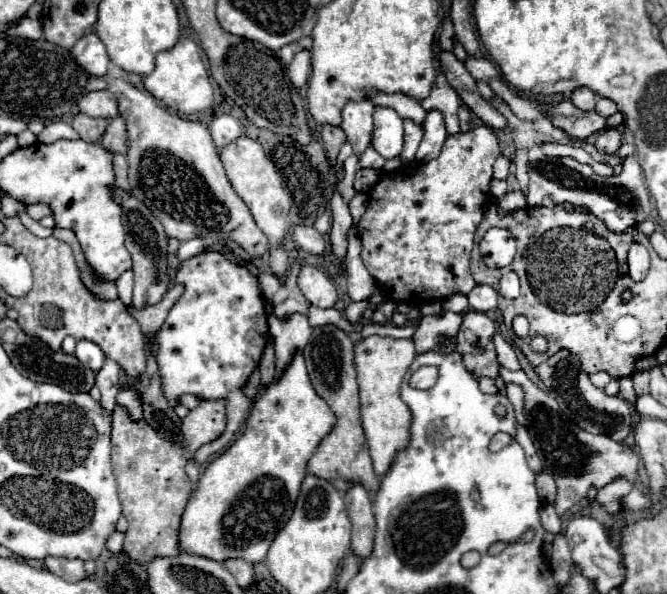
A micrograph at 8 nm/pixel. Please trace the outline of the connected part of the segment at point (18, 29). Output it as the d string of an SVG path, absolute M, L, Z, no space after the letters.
M23 18L23 20L19 20L19 24L7 28L5 34L13 34L13 36L21 36L21 38L29 38L29 40L37 40L37 38L43 36L43 30L41 30L41 22L39 22L39 20Z

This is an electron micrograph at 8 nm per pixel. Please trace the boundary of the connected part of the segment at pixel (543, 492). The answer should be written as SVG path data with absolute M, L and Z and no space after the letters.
M541 470L541 472L537 472L535 484L537 484L539 496L541 496L547 504L553 504L553 502L555 502L555 494L557 494L557 492L555 492L555 480L553 480L553 476L551 476L549 472Z

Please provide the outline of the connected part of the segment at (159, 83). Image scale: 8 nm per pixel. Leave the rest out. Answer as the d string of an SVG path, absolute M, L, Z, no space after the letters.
M183 36L173 48L157 54L155 70L143 78L143 88L181 114L197 114L213 104L213 88L203 64L203 50L195 40Z

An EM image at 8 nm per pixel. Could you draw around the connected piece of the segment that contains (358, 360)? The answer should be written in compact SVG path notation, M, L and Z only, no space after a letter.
M369 336L355 344L353 364L357 370L359 380L359 398L361 398L361 422L365 430L365 438L371 450L373 468L379 476L383 476L397 450L401 450L409 442L409 424L411 424L411 412L405 406L405 402L399 398L399 386L409 370L413 358L415 358L415 346L411 338L381 338L381 336Z

